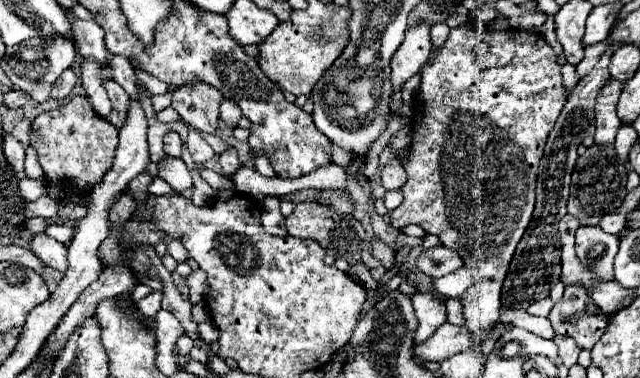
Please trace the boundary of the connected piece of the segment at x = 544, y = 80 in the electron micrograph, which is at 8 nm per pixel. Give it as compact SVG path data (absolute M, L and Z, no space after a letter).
M464 24L464 26L458 26L458 28L450 30L450 36L448 36L444 48L440 48L432 56L432 62L422 68L422 84L420 84L420 90L418 90L416 100L414 100L414 104L416 104L416 122L414 122L414 128L412 128L414 136L412 136L408 162L404 164L404 168L408 172L408 182L402 188L404 202L394 212L390 212L390 224L394 228L404 228L408 224L420 224L428 234L438 236L444 246L456 250L462 256L464 266L472 274L476 274L476 282L466 290L466 294L460 300L462 306L464 306L466 326L468 326L476 346L480 346L486 340L488 332L500 322L500 290L502 290L502 282L504 282L504 276L508 272L508 264L510 264L510 260L514 256L516 244L520 242L526 226L530 224L534 202L536 202L538 162L542 158L548 132L552 130L554 122L558 120L558 114L562 112L562 106L564 106L566 98L568 98L568 92L564 88L564 82L562 82L562 72L560 72L560 64L556 62L556 54L552 50L552 46L540 34L534 34L534 32L524 32L524 30L476 32L472 28L472 24Z

